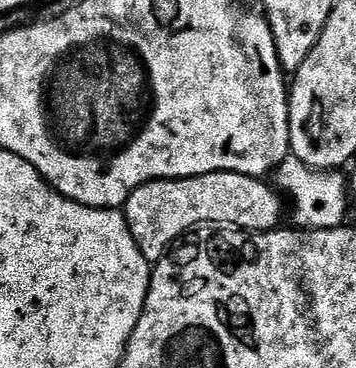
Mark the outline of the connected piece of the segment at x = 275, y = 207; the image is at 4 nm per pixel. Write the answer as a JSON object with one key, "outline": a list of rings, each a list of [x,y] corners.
{"outline":[[[208,172],[202,176],[188,176],[185,180],[151,180],[134,188],[125,197],[125,222],[139,250],[147,258],[160,257],[164,253],[161,251],[176,236],[183,235],[196,224],[221,224],[217,226],[267,232],[282,223],[283,200],[265,182],[264,179],[244,176],[238,172]]]}

